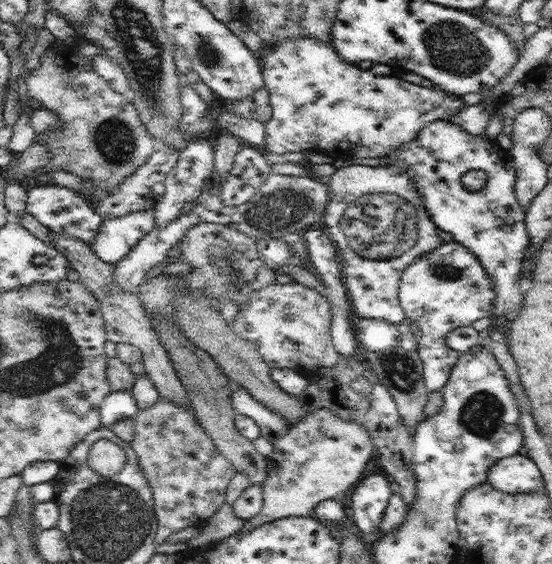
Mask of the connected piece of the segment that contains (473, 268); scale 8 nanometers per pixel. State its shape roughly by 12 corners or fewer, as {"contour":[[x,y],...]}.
{"contour":[[443,241],[399,279],[421,330],[427,390],[441,391],[459,352],[447,334],[491,317],[495,290],[479,258]]}

